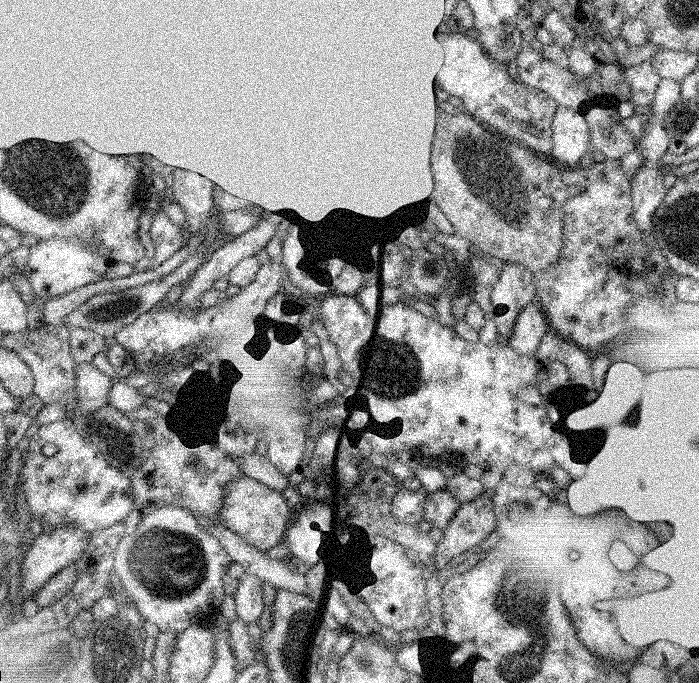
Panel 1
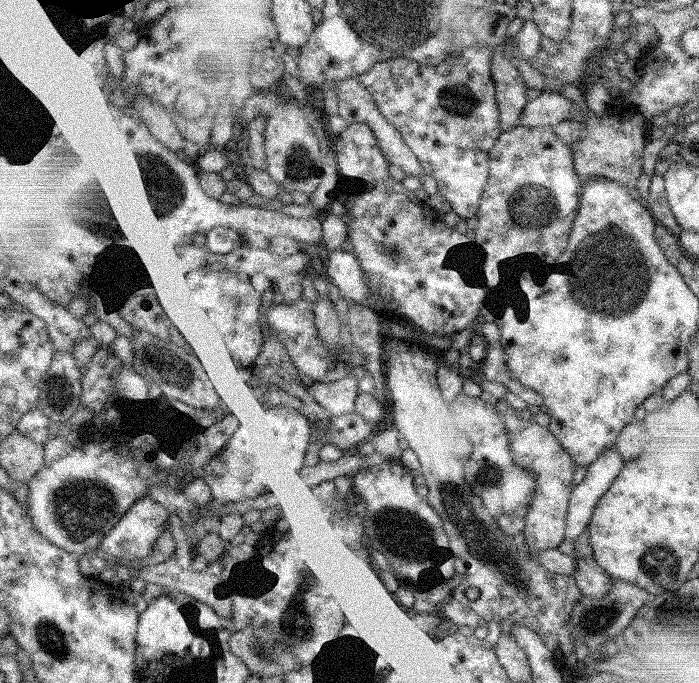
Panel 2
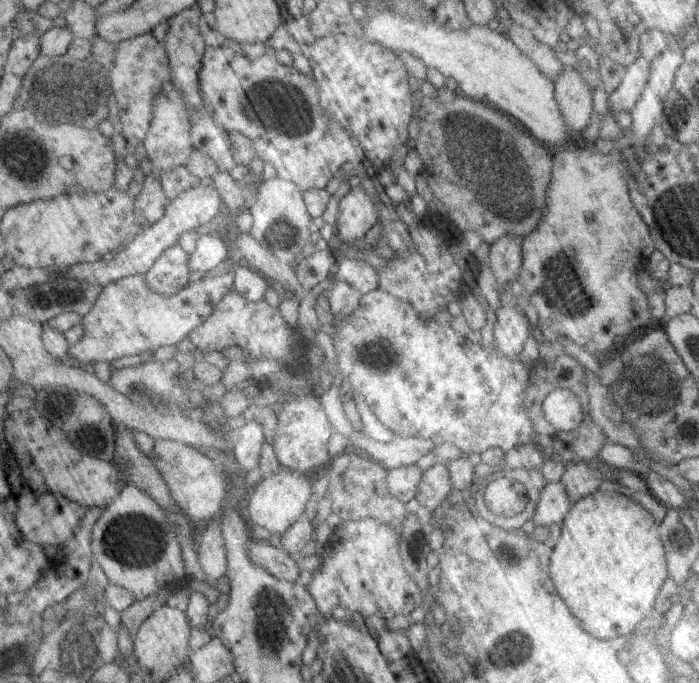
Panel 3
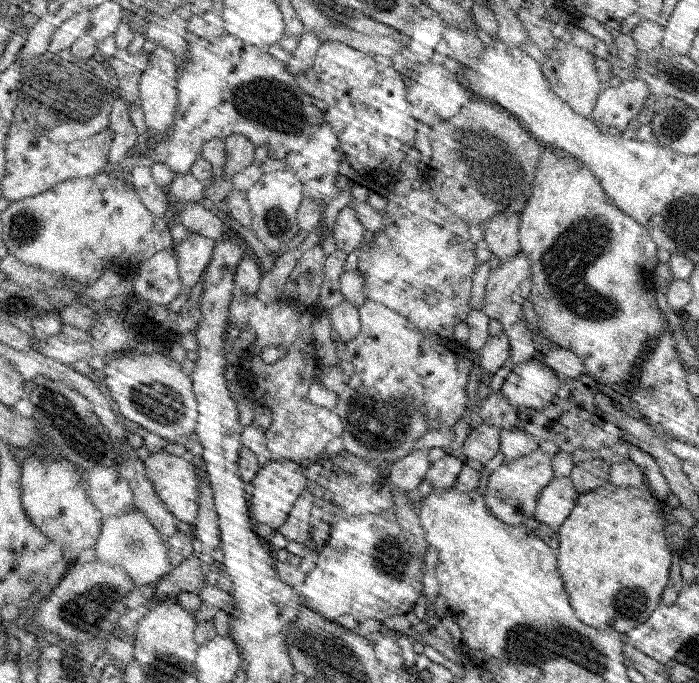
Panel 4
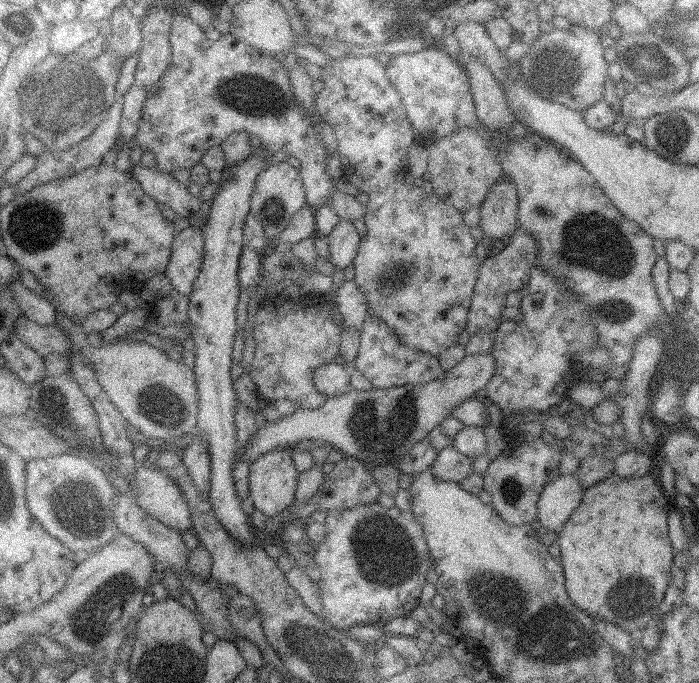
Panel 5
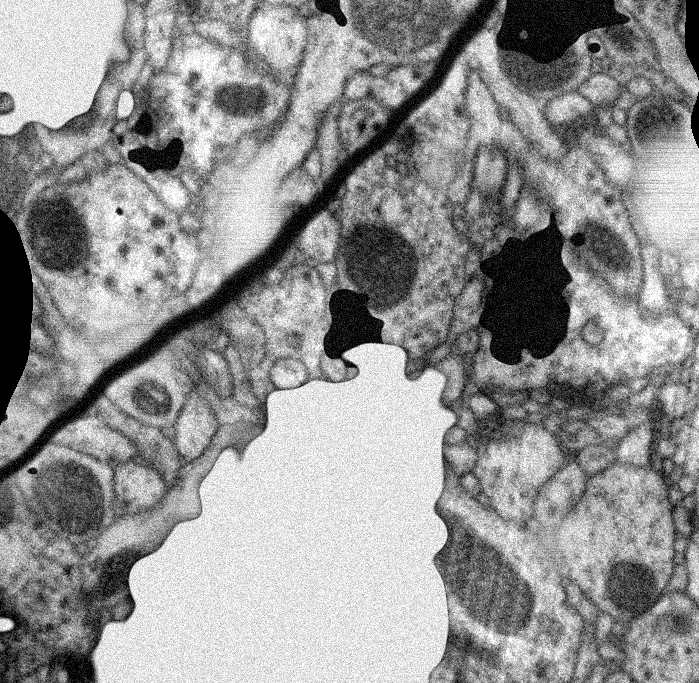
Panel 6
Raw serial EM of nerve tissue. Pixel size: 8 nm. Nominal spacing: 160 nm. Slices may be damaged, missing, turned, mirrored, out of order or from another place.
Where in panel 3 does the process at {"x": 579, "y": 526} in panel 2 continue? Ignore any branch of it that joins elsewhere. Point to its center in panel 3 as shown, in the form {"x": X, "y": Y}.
{"x": 552, "y": 505}

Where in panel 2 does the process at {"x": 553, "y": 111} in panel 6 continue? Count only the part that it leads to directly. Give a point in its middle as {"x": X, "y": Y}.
{"x": 526, "y": 215}

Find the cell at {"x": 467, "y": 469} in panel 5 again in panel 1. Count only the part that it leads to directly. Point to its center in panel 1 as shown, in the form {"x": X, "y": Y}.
{"x": 440, "y": 506}

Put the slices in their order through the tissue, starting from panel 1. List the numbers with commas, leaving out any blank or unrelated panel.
1, 3, 4, 5, 6, 2

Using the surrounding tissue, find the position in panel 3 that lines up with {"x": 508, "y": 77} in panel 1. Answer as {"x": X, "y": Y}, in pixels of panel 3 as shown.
{"x": 507, "y": 64}

